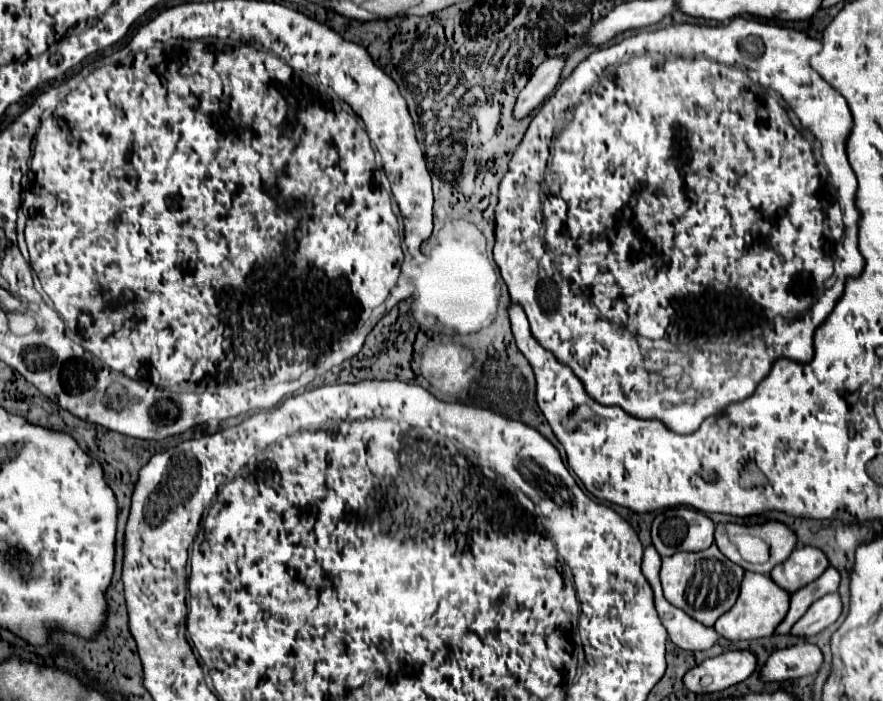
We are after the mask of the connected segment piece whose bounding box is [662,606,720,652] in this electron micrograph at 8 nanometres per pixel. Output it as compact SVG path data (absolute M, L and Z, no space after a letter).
M672 606L666 610L672 614L670 620L662 620L662 624L668 630L668 638L682 650L708 650L718 642L718 634L714 628L704 626L702 622L696 622L692 616L688 616L684 610Z

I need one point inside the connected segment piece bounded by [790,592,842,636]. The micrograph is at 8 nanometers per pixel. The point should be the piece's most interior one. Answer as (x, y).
(827, 610)

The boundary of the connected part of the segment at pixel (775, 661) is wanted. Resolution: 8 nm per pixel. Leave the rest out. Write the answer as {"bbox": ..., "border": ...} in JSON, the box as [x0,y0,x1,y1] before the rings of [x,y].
{"bbox":[762,642,822,680],"border":[[[800,642],[784,650],[774,650],[762,668],[764,680],[794,680],[818,672],[822,666],[822,652],[816,644]]]}

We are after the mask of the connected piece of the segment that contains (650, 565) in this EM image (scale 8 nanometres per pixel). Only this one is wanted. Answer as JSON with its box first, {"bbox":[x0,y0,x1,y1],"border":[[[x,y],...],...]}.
{"bbox":[642,546,666,602],"border":[[[648,546],[644,550],[644,558],[642,558],[642,574],[646,576],[646,580],[650,582],[652,590],[654,590],[654,596],[656,596],[656,602],[666,602],[664,594],[662,594],[662,586],[660,586],[660,554],[654,546]]]}

